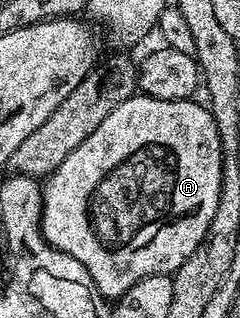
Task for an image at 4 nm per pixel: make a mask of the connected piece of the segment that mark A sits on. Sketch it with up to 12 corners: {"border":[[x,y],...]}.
{"border":[[128,98],[45,178],[98,292],[173,275],[220,203],[194,99]]}

